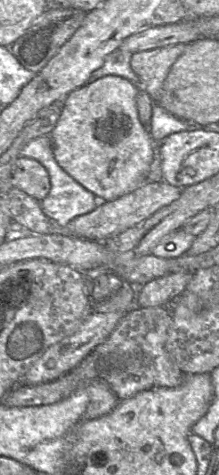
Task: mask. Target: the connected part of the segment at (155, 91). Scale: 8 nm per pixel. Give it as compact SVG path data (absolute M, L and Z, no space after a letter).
M180 43L166 47L134 53L130 60L132 70L137 74L143 90L154 101L159 100L164 81L175 61L185 51L187 44Z

